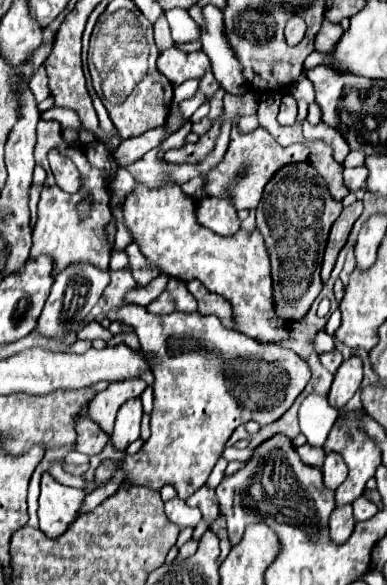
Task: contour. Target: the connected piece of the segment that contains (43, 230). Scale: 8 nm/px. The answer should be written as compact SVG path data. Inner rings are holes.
M42 120L38 124L38 142L36 142L34 156L36 156L36 162L46 170L47 178L46 182L44 182L44 188L42 188L38 203L38 222L33 227L30 258L38 258L42 254L44 256L50 256L52 262L54 262L54 274L58 274L60 270L64 270L72 262L92 262L96 268L108 270L112 246L106 242L104 226L110 222L110 194L106 192L104 178L102 178L102 174L96 168L92 168L92 166L88 166L88 162L84 162L84 156L82 154L76 154L76 152L82 152L82 150L70 148L70 158L78 162L78 170L82 172L84 186L76 194L64 192L56 184L48 162L48 152L52 148L58 148L60 142L62 142L62 128L60 128L60 124L44 124L44 122L56 122L56 120ZM86 192L90 192L94 196L92 198L94 200L94 206L92 206L90 216L82 220L78 216L78 212L76 212L76 204L82 200L82 196Z

